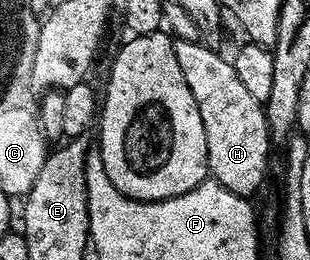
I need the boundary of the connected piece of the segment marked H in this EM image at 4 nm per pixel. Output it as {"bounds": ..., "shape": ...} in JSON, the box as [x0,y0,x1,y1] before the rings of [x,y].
{"bounds":[175,41,274,198],"shape":[[[176,41],[175,47],[178,67],[182,67],[186,87],[190,87],[194,103],[198,103],[198,115],[202,115],[211,180],[222,183],[234,195],[251,198],[268,177],[268,152],[274,148],[264,105],[246,91],[231,60],[219,57],[208,43]]]}

